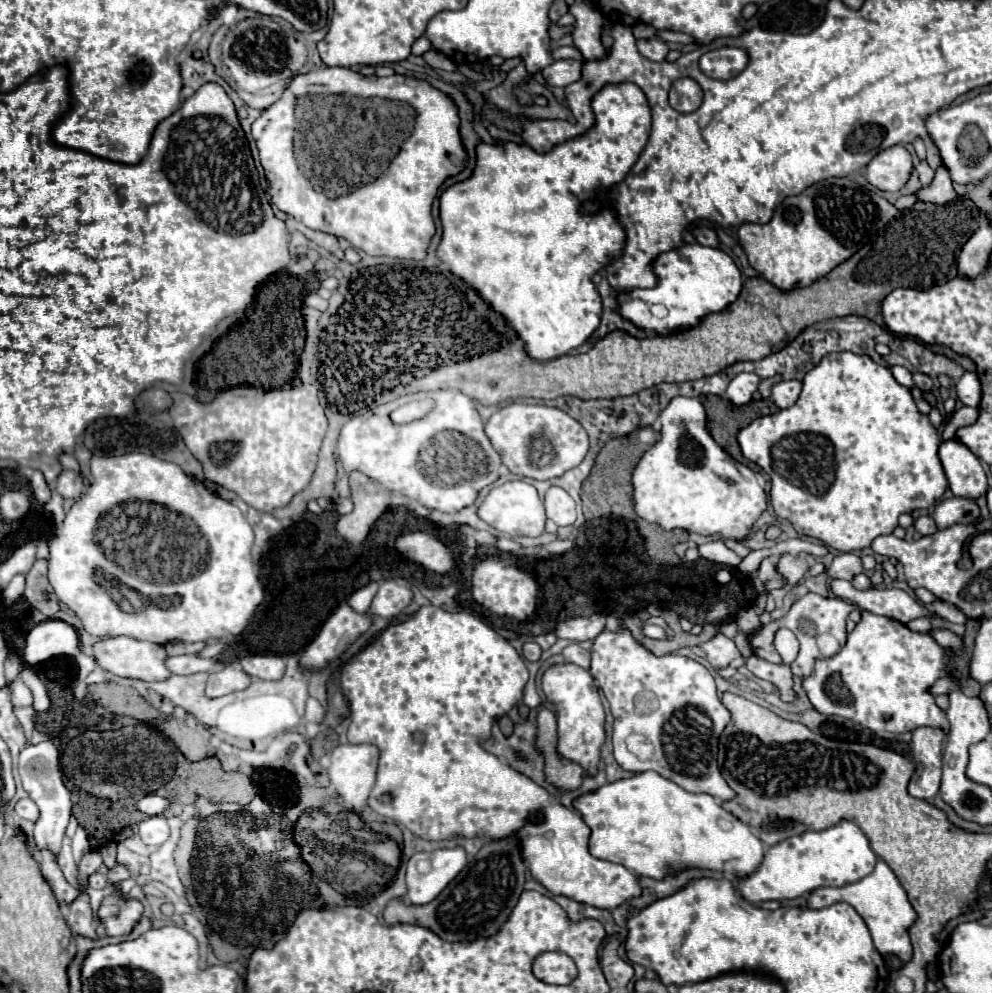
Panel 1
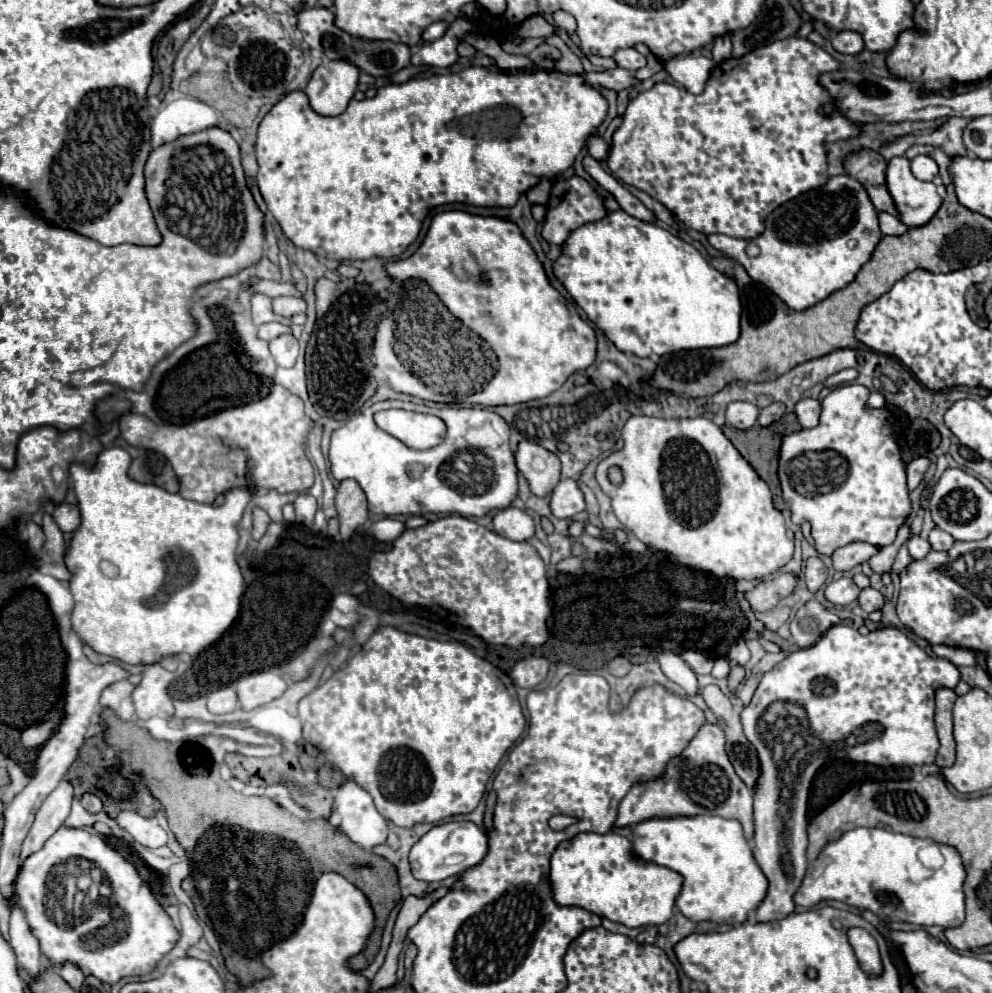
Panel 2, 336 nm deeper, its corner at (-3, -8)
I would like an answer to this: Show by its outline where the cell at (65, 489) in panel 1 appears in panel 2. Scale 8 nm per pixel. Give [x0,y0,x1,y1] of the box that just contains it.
[53,502,81,532]

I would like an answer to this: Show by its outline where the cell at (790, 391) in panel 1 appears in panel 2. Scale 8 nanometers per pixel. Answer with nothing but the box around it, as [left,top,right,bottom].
[795,398,821,428]

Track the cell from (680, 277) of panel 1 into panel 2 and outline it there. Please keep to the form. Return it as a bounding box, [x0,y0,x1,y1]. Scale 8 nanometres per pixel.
[553,210,741,356]

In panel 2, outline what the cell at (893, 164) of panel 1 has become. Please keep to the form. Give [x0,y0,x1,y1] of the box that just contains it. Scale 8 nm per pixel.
[887,156,941,226]

